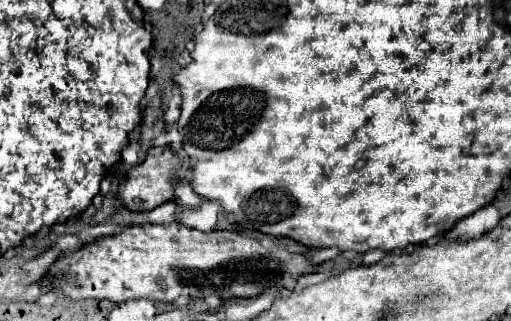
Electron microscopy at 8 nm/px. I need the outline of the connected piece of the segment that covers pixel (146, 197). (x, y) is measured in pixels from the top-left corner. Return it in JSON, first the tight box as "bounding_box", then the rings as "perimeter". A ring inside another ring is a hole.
{"bounding_box":[115,151,181,211],"perimeter":[[[163,151],[159,155],[151,153],[145,157],[143,163],[127,171],[127,179],[119,185],[115,197],[131,211],[151,211],[173,197],[173,185],[169,183],[169,177],[171,173],[177,173],[179,165],[181,165],[181,159],[173,151]]]}

